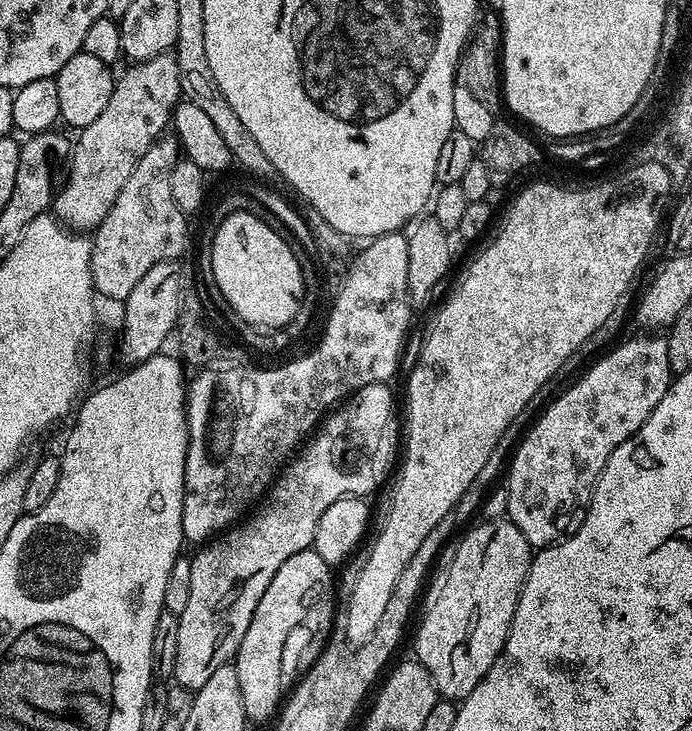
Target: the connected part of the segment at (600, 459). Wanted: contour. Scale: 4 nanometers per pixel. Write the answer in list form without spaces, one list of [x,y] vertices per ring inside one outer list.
[[[660,334],[640,335],[644,336],[636,336],[633,340],[618,345],[613,352],[606,353],[588,373],[585,371],[573,380],[536,417],[511,453],[510,463],[506,468],[509,496],[506,516],[514,526],[518,526],[518,530],[522,530],[522,538],[526,538],[533,549],[546,548],[565,535],[564,527],[571,522],[579,504],[580,507],[587,505],[610,454],[614,454],[614,450],[622,446],[622,442],[640,431],[646,418],[650,418],[654,406],[662,402],[662,394],[666,394],[671,386],[674,373],[668,357],[667,339]]]

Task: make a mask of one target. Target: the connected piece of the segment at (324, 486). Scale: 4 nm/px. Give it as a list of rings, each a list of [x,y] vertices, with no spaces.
[[[387,383],[362,386],[339,407],[329,411],[311,439],[289,459],[286,467],[277,475],[259,505],[260,512],[253,511],[243,522],[227,529],[222,538],[207,541],[197,551],[201,552],[191,557],[190,599],[186,601],[186,610],[182,610],[179,616],[178,650],[174,654],[174,680],[177,685],[191,690],[198,689],[213,676],[214,670],[235,657],[242,637],[250,627],[250,618],[254,618],[258,598],[262,598],[262,594],[266,594],[266,586],[270,586],[270,578],[278,574],[278,566],[282,566],[286,558],[294,558],[294,554],[312,548],[314,530],[318,530],[318,518],[326,514],[326,506],[334,506],[334,502],[347,496],[364,498],[369,495],[367,492],[375,490],[376,483],[380,480],[376,468],[380,447],[384,444],[384,431],[392,416],[392,392],[388,387]]]

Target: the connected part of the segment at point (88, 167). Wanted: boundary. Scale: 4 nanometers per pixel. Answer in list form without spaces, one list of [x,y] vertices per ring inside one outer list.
[[[165,54],[150,58],[148,61],[133,63],[132,69],[124,77],[117,79],[112,86],[110,102],[106,102],[106,110],[98,114],[98,118],[90,126],[79,131],[77,142],[70,156],[68,168],[73,172],[129,172],[134,174],[134,166],[150,150],[155,140],[165,135],[172,119],[173,111],[177,104],[181,103],[180,71],[175,55]]]

